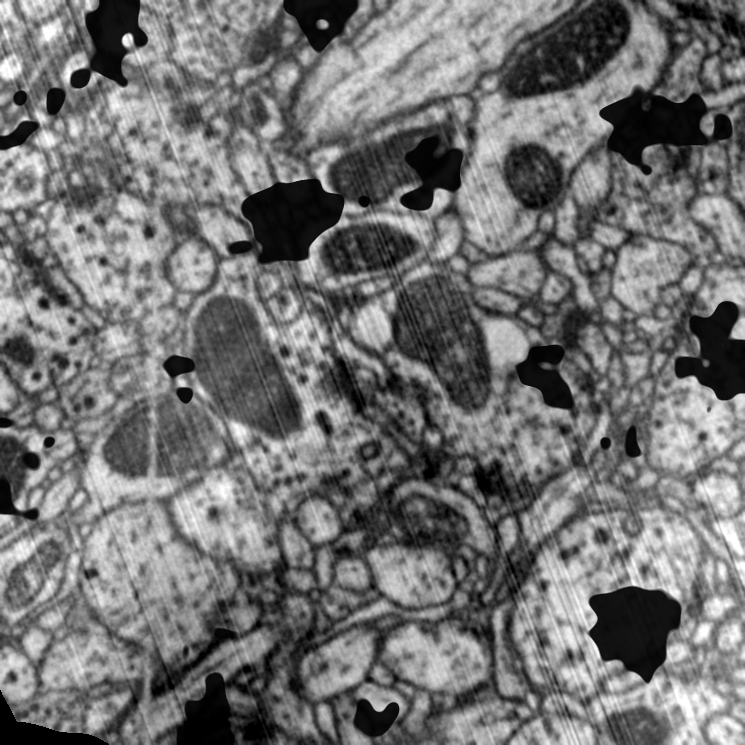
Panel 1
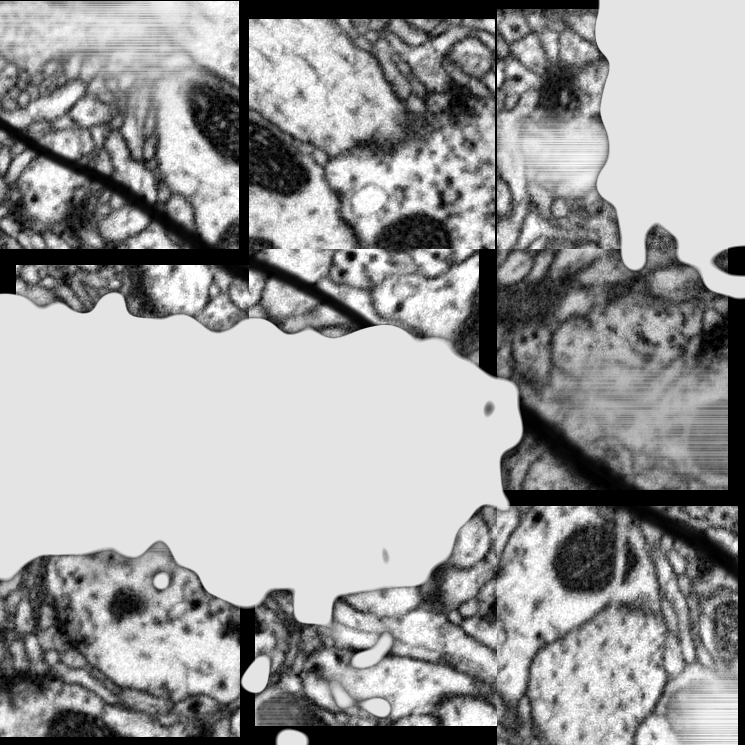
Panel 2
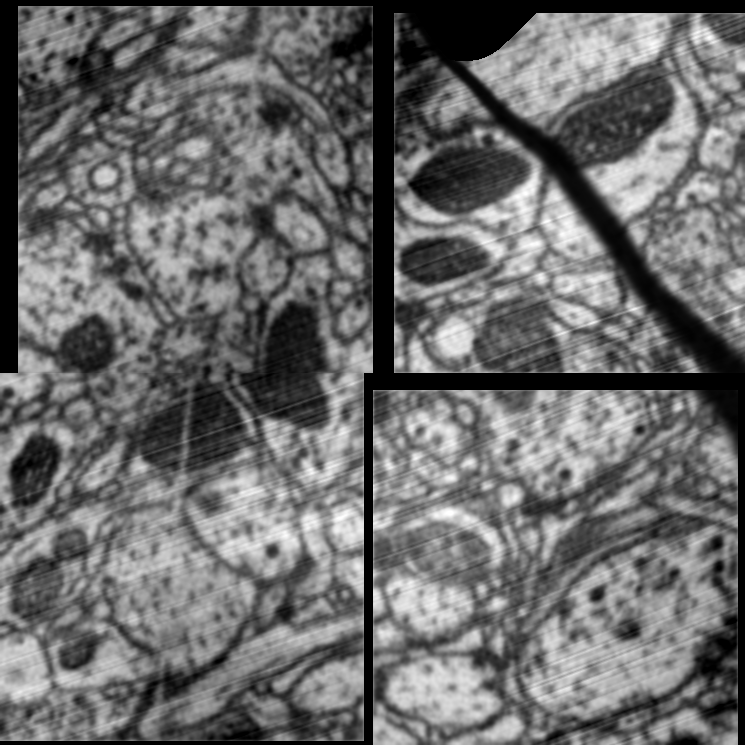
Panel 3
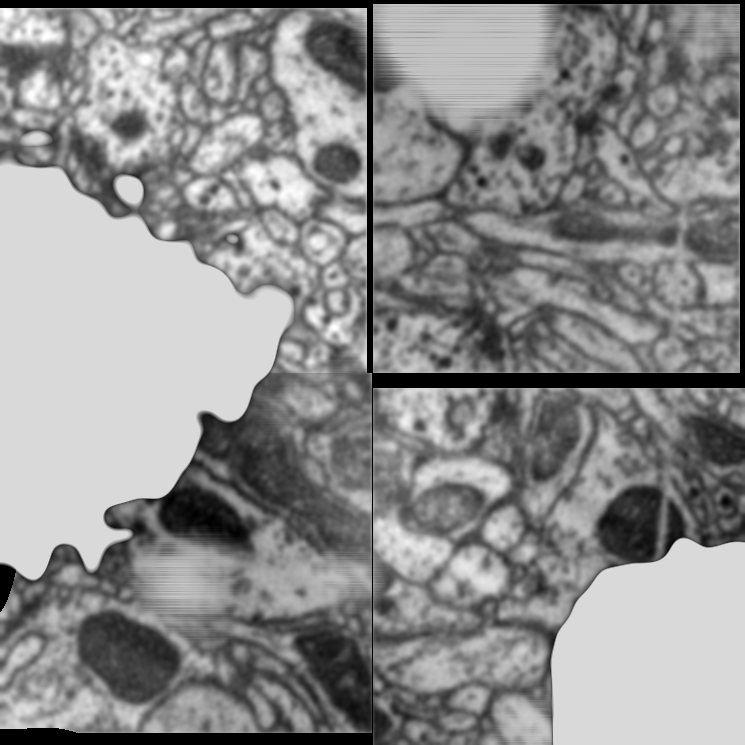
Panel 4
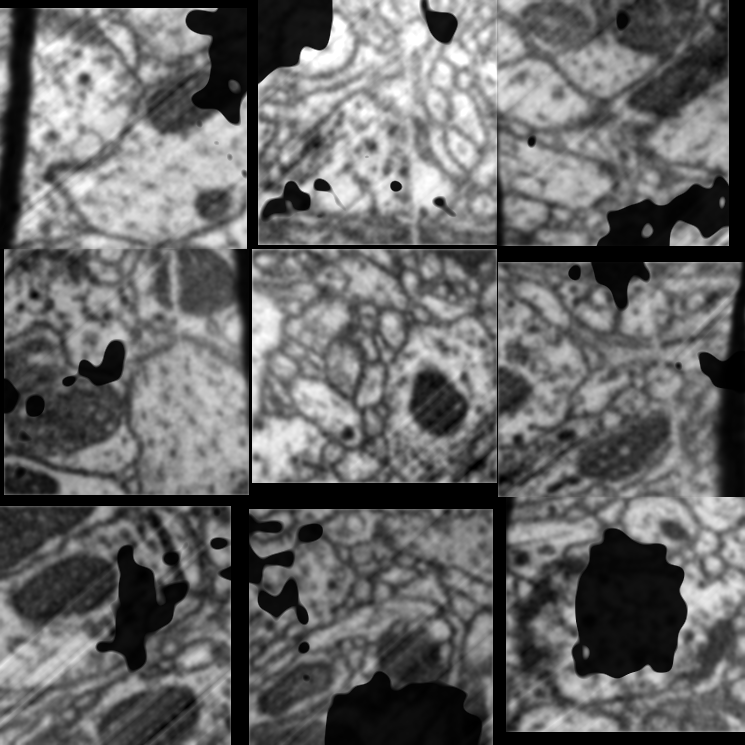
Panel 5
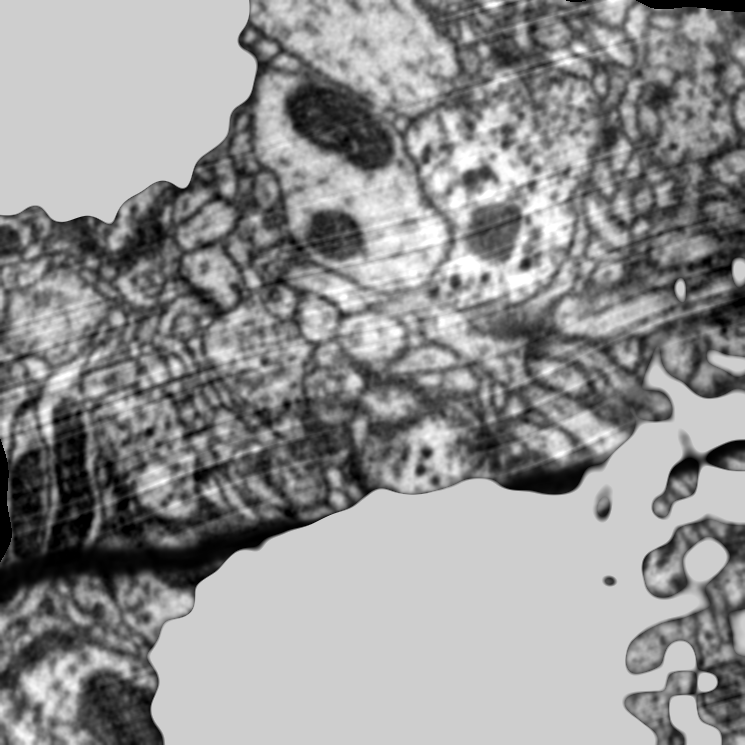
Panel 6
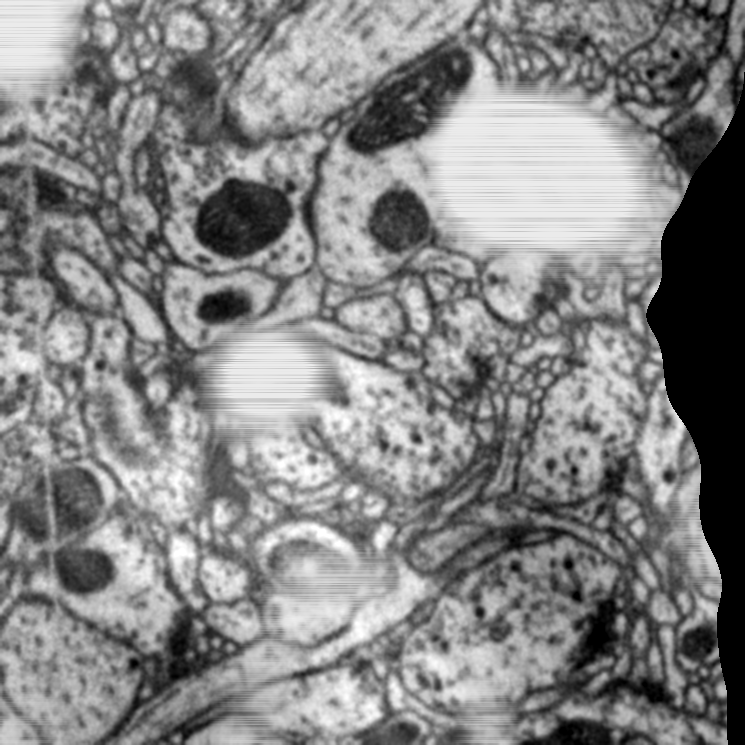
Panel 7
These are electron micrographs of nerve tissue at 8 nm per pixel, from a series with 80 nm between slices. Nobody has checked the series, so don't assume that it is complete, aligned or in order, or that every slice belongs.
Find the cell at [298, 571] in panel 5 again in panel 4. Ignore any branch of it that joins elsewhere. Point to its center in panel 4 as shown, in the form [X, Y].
[248, 278]

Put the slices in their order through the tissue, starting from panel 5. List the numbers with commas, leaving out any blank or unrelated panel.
5, 4, 6, 2, 7, 3, 1

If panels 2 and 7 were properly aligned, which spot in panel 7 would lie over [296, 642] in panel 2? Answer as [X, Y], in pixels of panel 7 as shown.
[382, 664]

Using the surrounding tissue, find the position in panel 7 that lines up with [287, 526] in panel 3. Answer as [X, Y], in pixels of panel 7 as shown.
[164, 584]

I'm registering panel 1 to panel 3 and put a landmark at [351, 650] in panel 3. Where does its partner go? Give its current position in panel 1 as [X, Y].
[333, 642]

